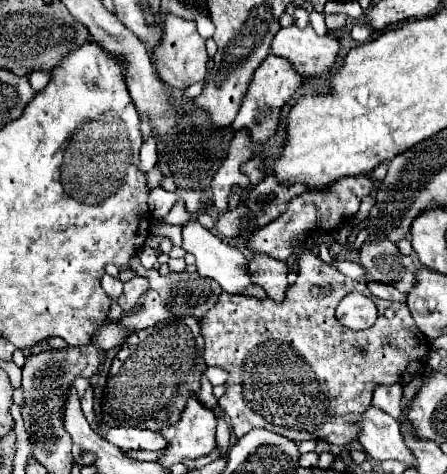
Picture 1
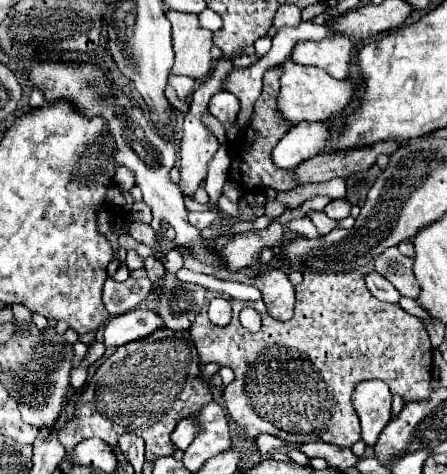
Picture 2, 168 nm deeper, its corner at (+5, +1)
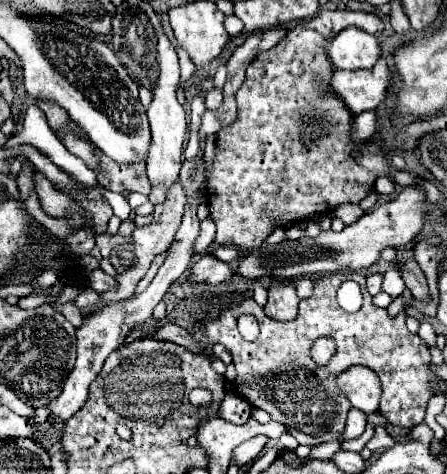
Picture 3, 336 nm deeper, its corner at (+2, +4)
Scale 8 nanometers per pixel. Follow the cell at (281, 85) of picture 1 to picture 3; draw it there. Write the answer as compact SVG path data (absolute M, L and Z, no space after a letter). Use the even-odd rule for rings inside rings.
M386 60L370 70L334 70L332 88L346 102L352 114L374 110L392 86L392 72Z

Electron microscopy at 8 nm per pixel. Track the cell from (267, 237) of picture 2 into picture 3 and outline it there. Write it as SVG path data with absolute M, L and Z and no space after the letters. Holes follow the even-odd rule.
M206 254L192 264L186 282L188 284L220 284L230 280L232 274L234 272L228 264L216 260L212 254Z

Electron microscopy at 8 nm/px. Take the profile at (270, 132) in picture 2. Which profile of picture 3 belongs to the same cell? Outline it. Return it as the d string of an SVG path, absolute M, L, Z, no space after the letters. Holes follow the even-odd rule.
M320 10L316 16L308 18L308 20L300 20L290 32L288 36L276 44L276 48L270 48L268 52L262 52L260 56L256 56L256 60L252 60L252 64L246 70L246 80L240 86L240 90L236 92L236 108L238 108L238 116L232 124L224 126L222 130L216 132L216 149L214 152L214 164L211 170L208 170L208 182L204 186L204 194L206 194L206 204L210 210L210 218L216 224L216 238L214 242L220 246L234 246L234 248L258 248L276 228L286 228L292 224L302 222L304 218L312 218L312 216L322 216L322 214L330 214L334 212L340 204L352 202L358 204L362 198L366 198L366 194L372 190L374 182L378 176L390 176L390 166L388 166L388 158L382 152L382 148L374 142L354 142L350 138L352 132L352 124L354 124L354 114L348 110L348 106L344 104L344 100L340 96L336 96L336 92L332 92L330 88L330 80L332 80L332 72L334 68L328 68L328 52L326 46L332 40L332 36L336 36L336 32L342 32L348 26L358 26L370 34L378 34L384 30L384 22L370 12L352 12L352 10Z

